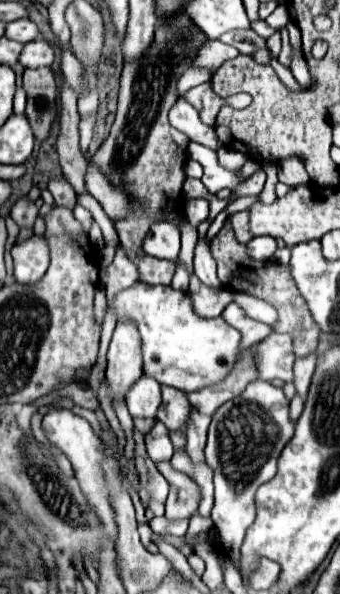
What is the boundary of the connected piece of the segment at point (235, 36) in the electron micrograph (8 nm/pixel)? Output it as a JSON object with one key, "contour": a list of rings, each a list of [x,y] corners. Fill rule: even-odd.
{"contour":[[[234,29],[234,31],[228,31],[228,33],[224,33],[220,37],[220,41],[236,47],[240,53],[246,53],[246,55],[254,55],[260,49],[268,51],[266,39],[258,37],[252,29]]]}

